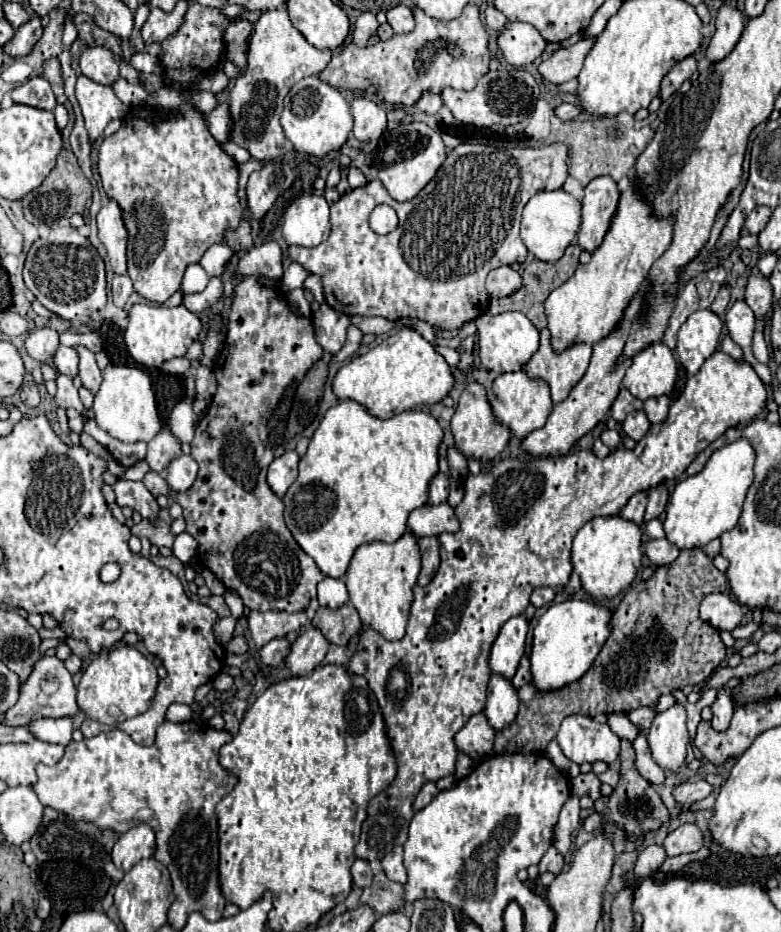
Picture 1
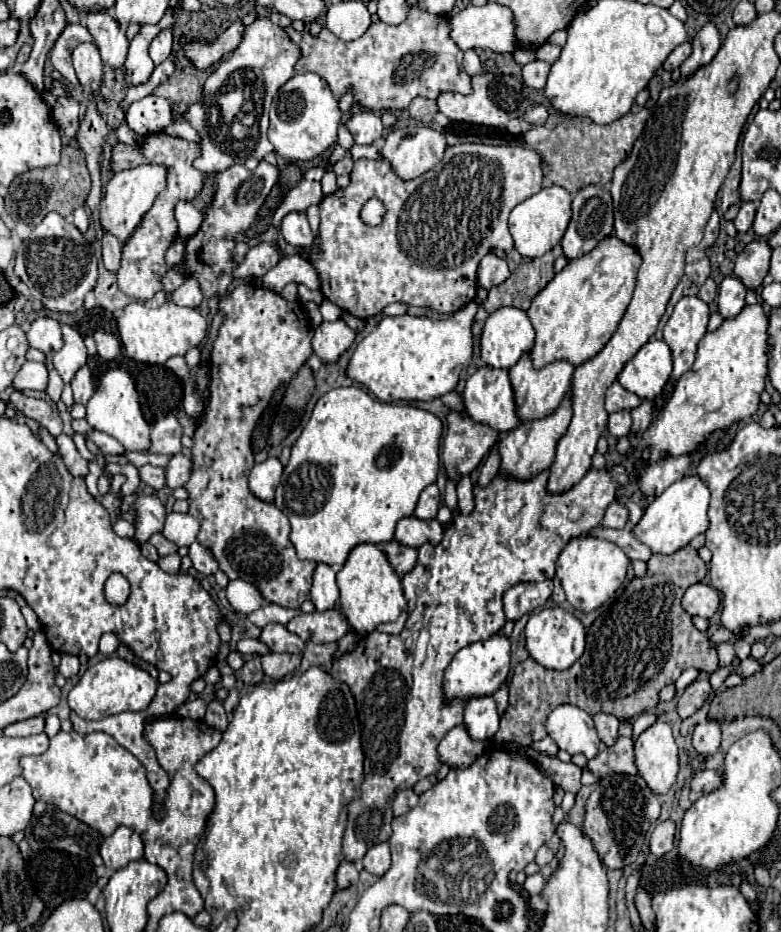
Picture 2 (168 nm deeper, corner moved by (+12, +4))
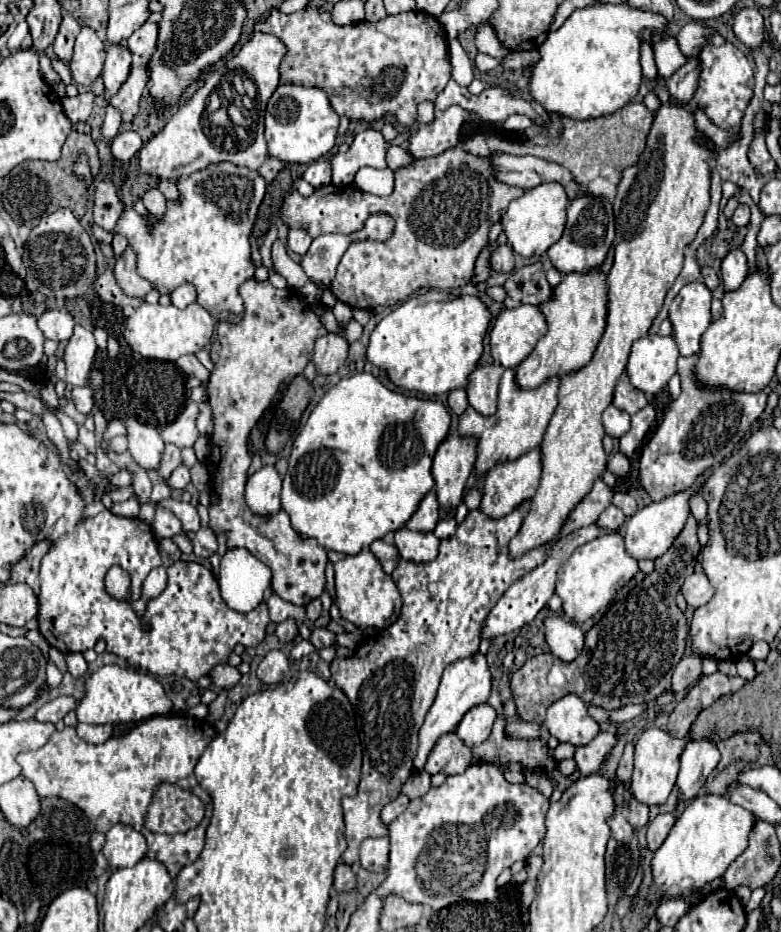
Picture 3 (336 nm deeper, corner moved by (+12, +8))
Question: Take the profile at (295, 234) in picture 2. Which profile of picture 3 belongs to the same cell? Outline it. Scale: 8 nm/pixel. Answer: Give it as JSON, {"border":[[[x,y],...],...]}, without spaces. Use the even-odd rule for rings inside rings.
{"border":[[[290,229],[290,233],[288,233],[288,247],[294,253],[304,255],[308,251],[310,243],[312,243],[312,237],[304,229]]]}

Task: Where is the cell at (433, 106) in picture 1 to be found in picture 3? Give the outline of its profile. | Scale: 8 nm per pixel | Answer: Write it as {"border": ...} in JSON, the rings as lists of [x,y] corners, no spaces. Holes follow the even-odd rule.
{"border":[[[422,101],[418,103],[418,123],[430,123],[434,119],[434,103],[432,101]]]}

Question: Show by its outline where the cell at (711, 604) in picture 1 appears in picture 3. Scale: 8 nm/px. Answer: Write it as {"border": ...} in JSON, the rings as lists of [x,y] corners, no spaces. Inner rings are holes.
{"border":[[[692,573],[682,585],[682,595],[690,607],[698,609],[712,599],[714,587],[710,585],[710,581],[704,573]]]}

